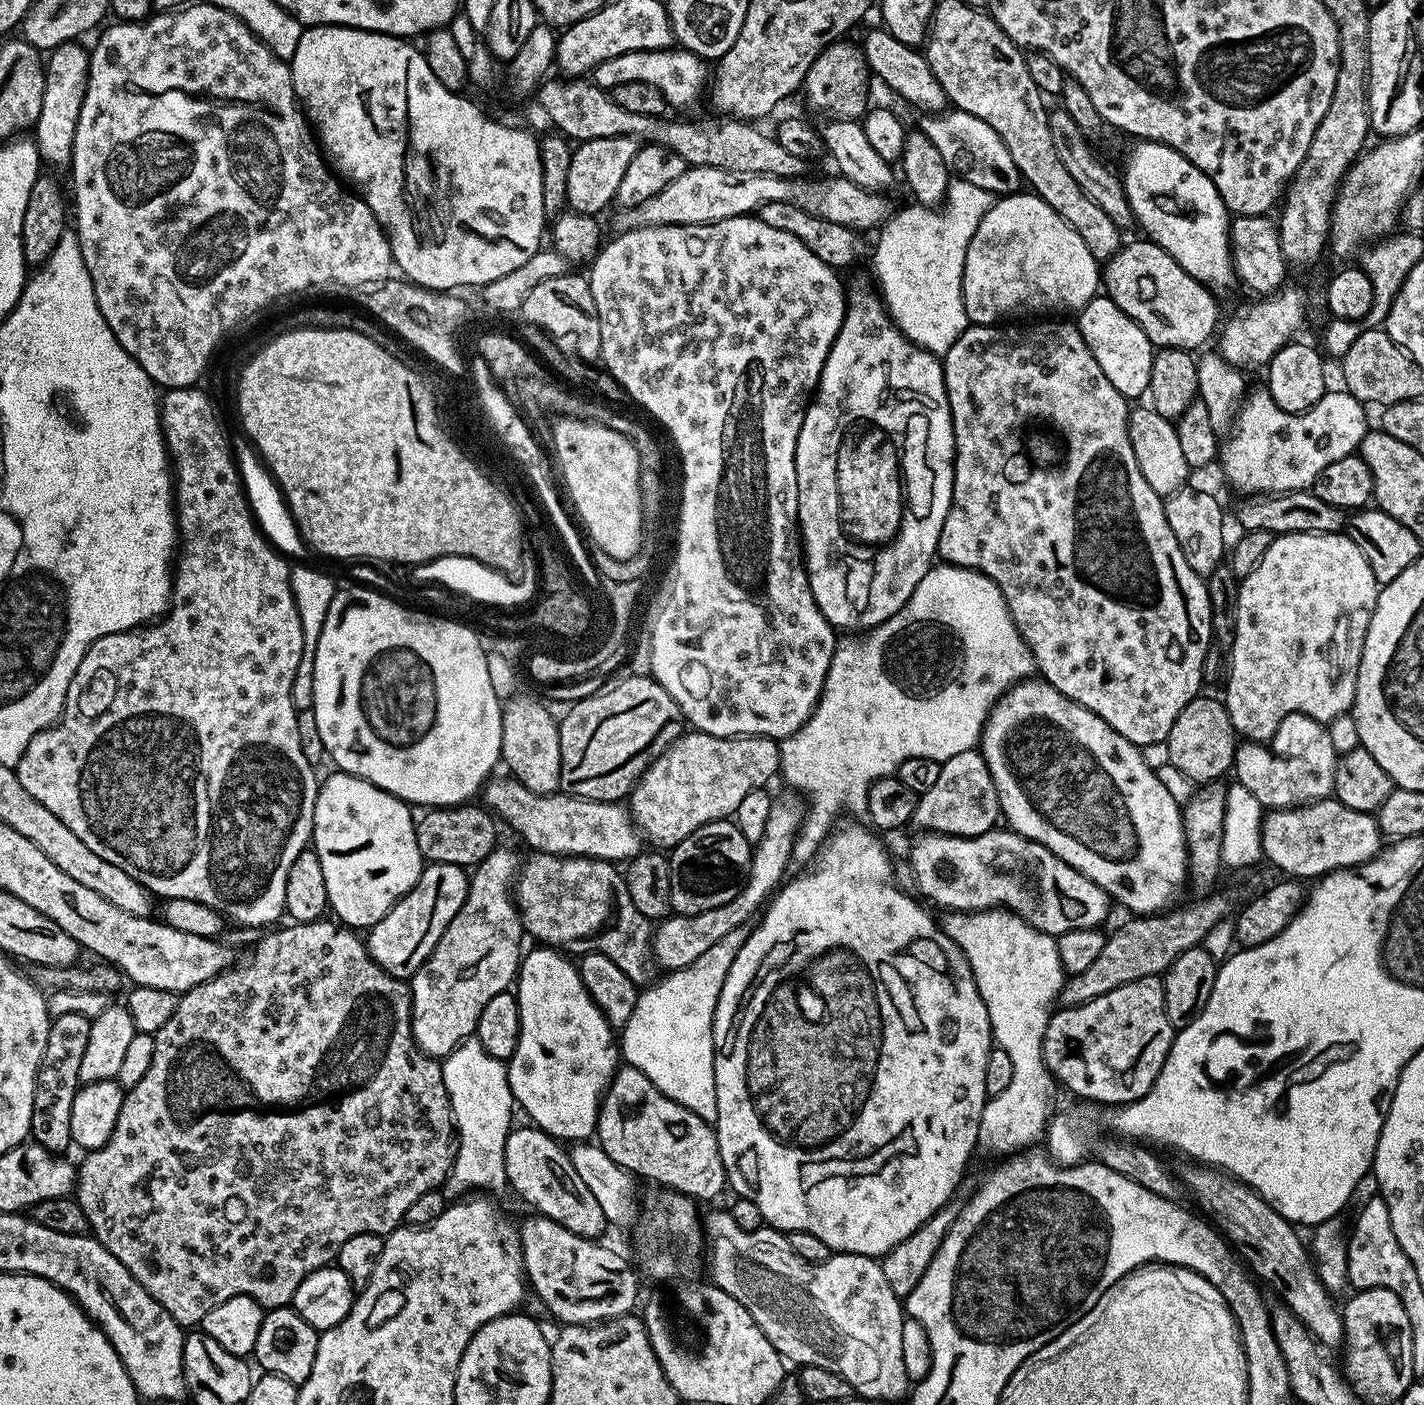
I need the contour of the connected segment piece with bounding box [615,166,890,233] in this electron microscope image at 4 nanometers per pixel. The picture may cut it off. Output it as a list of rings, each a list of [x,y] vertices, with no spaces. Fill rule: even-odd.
[[[688,166],[681,176],[670,182],[670,186],[666,186],[666,190],[654,194],[654,198],[646,198],[646,202],[635,208],[617,211],[615,231],[628,232],[631,228],[645,228],[651,224],[716,224],[720,220],[755,213],[766,202],[797,204],[802,210],[820,216],[823,220],[838,222],[857,230],[879,229],[890,215],[888,204],[881,193],[859,188],[839,174],[832,174],[829,180],[820,180],[814,184],[805,182],[802,178]]]

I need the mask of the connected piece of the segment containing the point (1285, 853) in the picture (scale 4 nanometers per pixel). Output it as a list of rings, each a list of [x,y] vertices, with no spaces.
[[[1335,798],[1314,800],[1298,808],[1274,808],[1264,818],[1263,859],[1288,878],[1319,878],[1339,868],[1355,868],[1371,860],[1381,848],[1375,815],[1350,810]]]

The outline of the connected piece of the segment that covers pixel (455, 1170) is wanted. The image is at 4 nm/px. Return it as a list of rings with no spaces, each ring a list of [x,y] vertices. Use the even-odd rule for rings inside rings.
[[[472,1036],[461,1042],[450,1055],[443,1057],[442,1067],[458,1137],[456,1157],[442,1191],[445,1197],[460,1198],[471,1188],[489,1188],[492,1192],[500,1187],[503,1189],[508,1183],[504,1157],[506,1138],[514,1127],[514,1101],[505,1061],[486,1054],[481,1043]]]

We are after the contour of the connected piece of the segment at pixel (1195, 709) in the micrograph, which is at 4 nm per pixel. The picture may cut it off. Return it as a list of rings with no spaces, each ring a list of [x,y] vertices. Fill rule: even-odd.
[[[1198,694],[1190,702],[1186,702],[1186,706],[1178,714],[1178,718],[1174,718],[1174,726],[1170,726],[1170,734],[1166,741],[1170,750],[1169,764],[1173,764],[1178,770],[1182,770],[1182,774],[1186,774],[1186,778],[1190,778],[1193,785],[1203,786],[1219,781],[1220,776],[1224,776],[1233,771],[1236,762],[1236,750],[1238,747],[1238,737],[1234,726],[1230,722],[1230,714],[1226,710],[1223,699],[1212,696],[1204,696]]]

